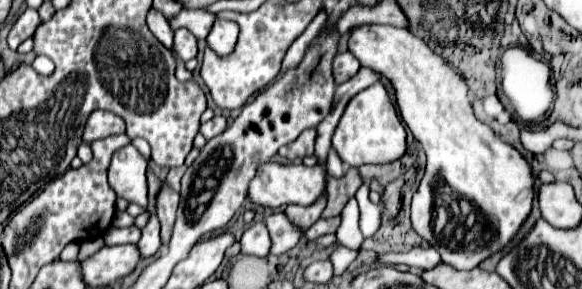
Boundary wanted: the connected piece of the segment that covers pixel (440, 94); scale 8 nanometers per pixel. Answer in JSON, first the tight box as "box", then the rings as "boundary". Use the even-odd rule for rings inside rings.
{"box":[347,25,535,271],"boundary":[[[357,25],[349,31],[347,47],[363,67],[381,73],[393,83],[401,119],[427,155],[425,175],[411,201],[411,227],[421,239],[429,241],[451,267],[465,271],[479,267],[487,257],[505,249],[529,217],[535,199],[535,173],[531,163],[517,149],[507,145],[491,127],[475,119],[465,81],[461,81],[445,65],[443,57],[433,53],[425,41],[411,31],[391,25]],[[439,179],[449,189],[477,203],[489,229],[495,233],[491,245],[477,251],[447,251],[435,241],[431,209],[433,189]]]}

